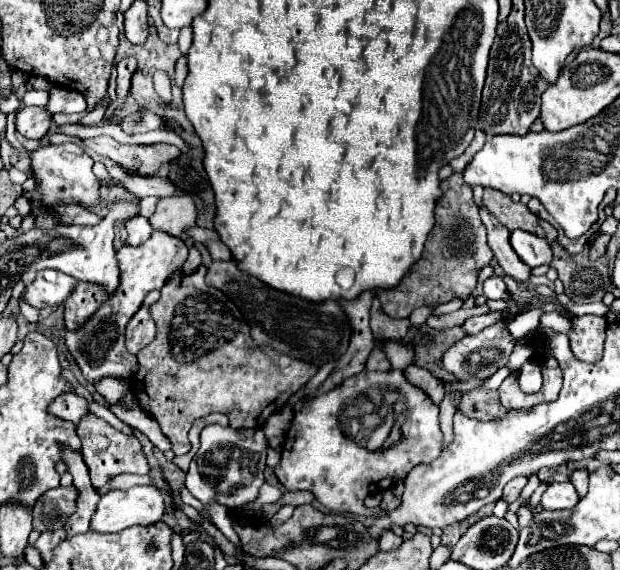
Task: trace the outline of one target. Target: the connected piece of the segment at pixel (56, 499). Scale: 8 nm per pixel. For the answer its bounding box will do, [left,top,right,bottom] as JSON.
[33,487,77,531]

